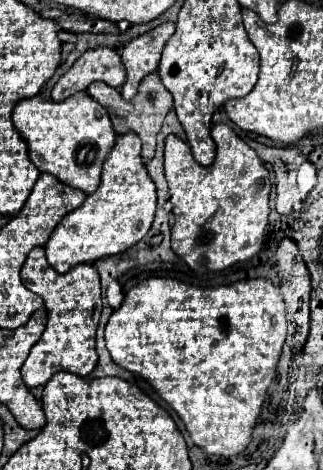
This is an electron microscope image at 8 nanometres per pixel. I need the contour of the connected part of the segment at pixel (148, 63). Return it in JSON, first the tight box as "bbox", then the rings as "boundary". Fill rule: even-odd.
{"bbox":[122,22,176,100],"boundary":[[[164,22],[164,24],[156,26],[154,30],[130,40],[122,48],[122,62],[124,62],[126,74],[128,74],[126,84],[122,88],[124,100],[132,100],[134,94],[138,92],[142,78],[156,72],[156,68],[160,64],[162,48],[170,40],[174,30],[176,30],[174,22]]]}

